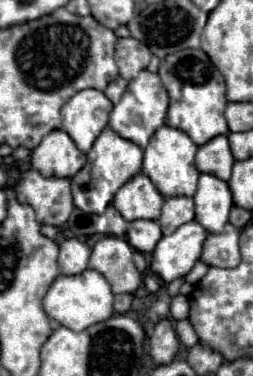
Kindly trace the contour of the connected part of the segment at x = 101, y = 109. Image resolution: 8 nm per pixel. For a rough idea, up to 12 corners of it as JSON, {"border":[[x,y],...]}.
{"border":[[98,89],[76,93],[62,129],[80,151],[108,125],[112,101]]}

